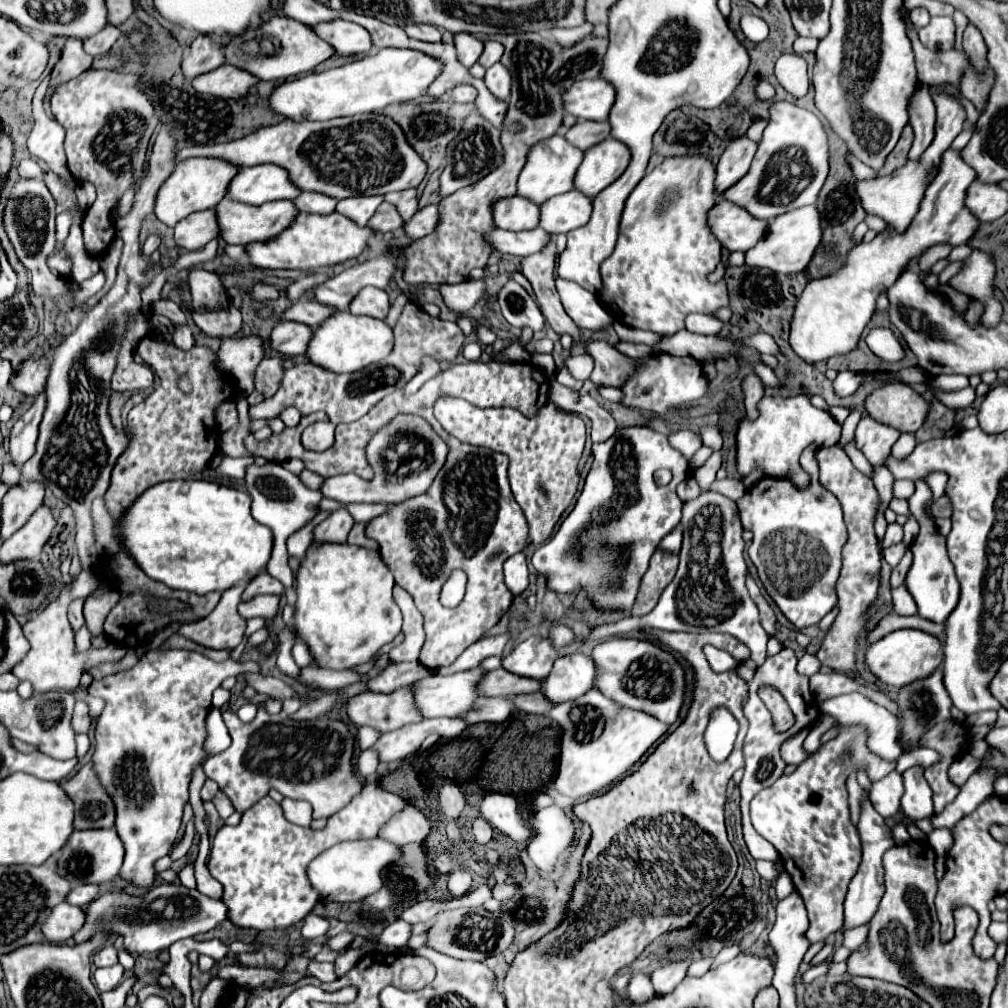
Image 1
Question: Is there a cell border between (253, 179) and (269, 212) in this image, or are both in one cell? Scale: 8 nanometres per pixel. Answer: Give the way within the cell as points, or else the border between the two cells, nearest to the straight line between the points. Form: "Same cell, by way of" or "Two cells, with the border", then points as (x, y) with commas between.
Two cells, with the border (227, 196), (230, 199), (233, 199), (234, 201), (249, 203), (250, 205), (263, 205), (264, 203), (269, 203), (275, 200), (293, 200)

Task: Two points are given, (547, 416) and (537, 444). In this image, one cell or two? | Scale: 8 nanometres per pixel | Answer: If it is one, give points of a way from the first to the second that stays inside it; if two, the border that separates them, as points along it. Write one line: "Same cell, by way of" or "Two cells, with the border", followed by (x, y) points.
Same cell, by way of (540, 430)

